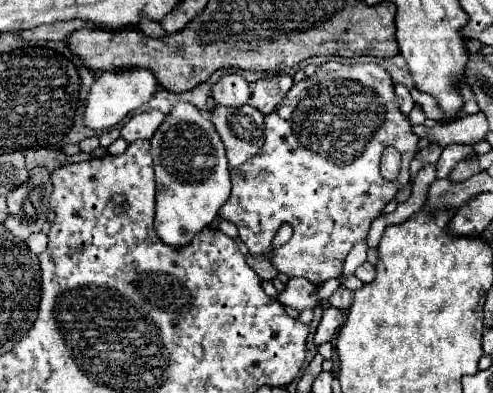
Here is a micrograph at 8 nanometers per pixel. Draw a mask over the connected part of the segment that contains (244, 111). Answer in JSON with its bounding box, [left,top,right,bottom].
[210,103,264,167]

